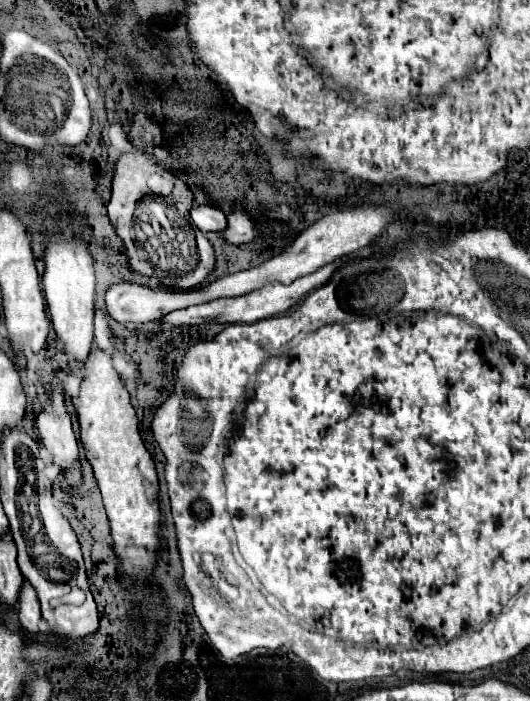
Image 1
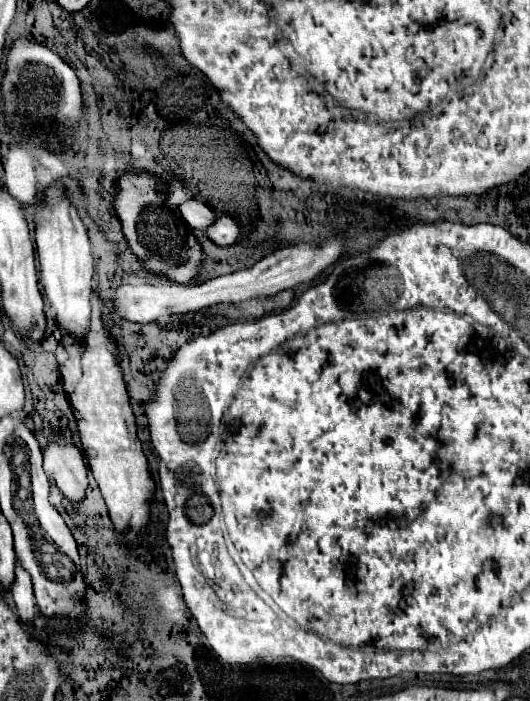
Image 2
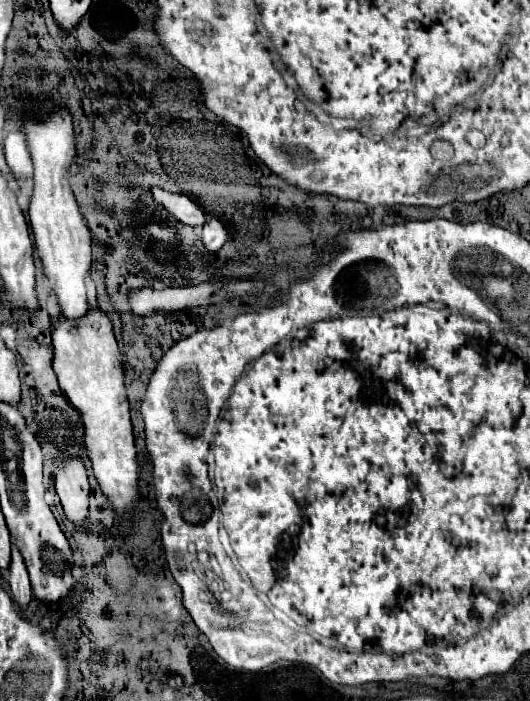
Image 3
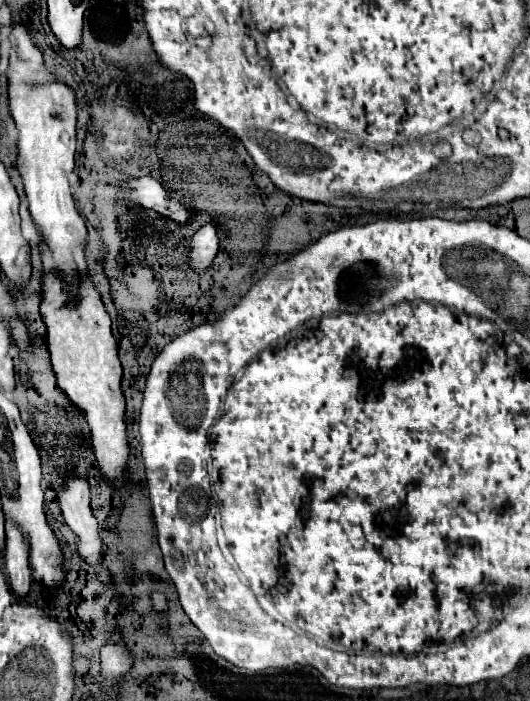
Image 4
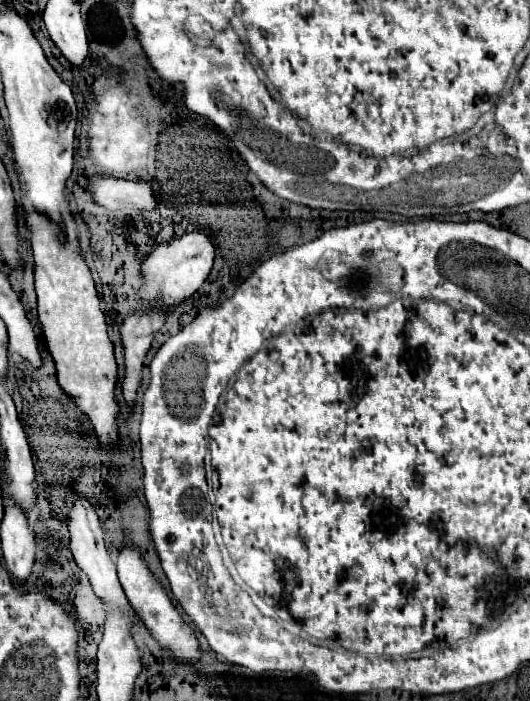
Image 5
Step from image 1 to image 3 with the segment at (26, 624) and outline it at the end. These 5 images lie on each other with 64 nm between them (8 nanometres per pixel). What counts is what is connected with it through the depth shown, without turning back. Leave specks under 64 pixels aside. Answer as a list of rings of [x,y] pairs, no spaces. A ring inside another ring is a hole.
[[[12,548],[12,564],[10,564],[10,590],[14,596],[14,602],[18,604],[18,608],[26,610],[26,606],[32,600],[32,590],[30,590],[30,580],[28,580],[28,572],[24,566],[24,560],[18,552],[18,548]]]

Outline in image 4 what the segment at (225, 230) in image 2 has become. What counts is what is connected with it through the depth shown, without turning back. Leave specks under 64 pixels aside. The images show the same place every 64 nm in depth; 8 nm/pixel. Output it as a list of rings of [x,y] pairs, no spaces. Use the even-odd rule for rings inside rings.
[[[204,224],[192,238],[190,238],[190,248],[192,248],[192,256],[190,256],[190,262],[188,266],[194,270],[194,272],[204,272],[218,248],[220,248],[220,236],[218,236],[218,228],[216,224]]]

